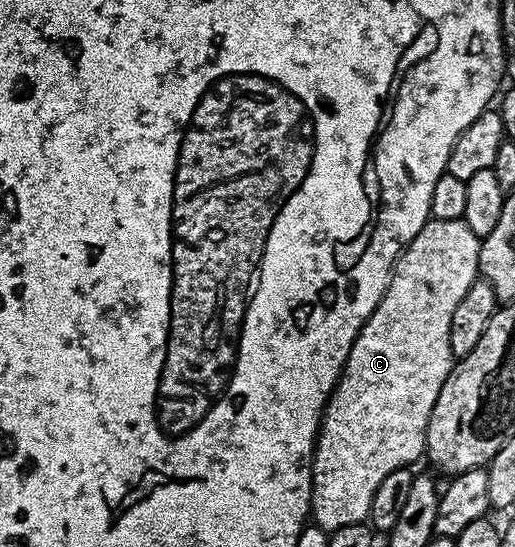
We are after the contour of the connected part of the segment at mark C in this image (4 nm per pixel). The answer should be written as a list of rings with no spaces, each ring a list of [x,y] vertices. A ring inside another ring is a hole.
[[[444,219],[427,221],[426,225],[416,236],[406,244],[406,248],[398,254],[398,262],[394,265],[394,272],[390,274],[390,282],[380,299],[380,303],[372,311],[372,315],[364,323],[364,327],[358,332],[358,338],[352,343],[352,351],[346,360],[346,366],[342,368],[342,375],[334,387],[330,400],[326,403],[326,412],[322,415],[322,424],[318,427],[318,444],[314,447],[314,493],[310,496],[310,511],[313,524],[321,529],[333,531],[340,527],[348,527],[352,523],[363,523],[370,516],[372,507],[372,495],[376,495],[376,487],[384,483],[384,475],[392,475],[392,471],[413,466],[414,460],[420,458],[426,452],[426,424],[432,415],[432,407],[436,403],[436,395],[440,395],[440,387],[444,387],[444,379],[448,379],[450,367],[456,358],[452,355],[448,343],[448,327],[452,324],[452,311],[464,299],[468,287],[472,287],[474,281],[479,280],[478,272],[478,247],[480,238],[470,230],[465,219]]]

